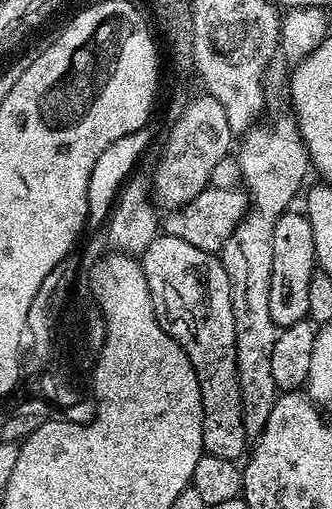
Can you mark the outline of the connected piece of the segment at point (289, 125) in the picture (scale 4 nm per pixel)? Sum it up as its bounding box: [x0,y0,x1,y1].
[221,113,309,437]

